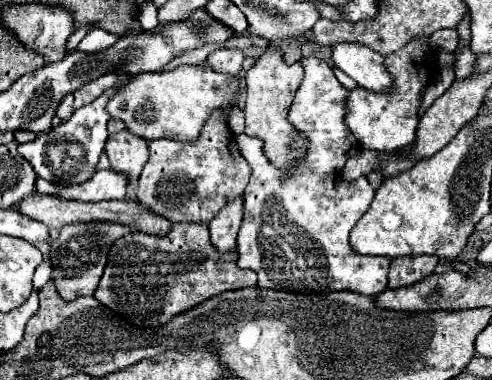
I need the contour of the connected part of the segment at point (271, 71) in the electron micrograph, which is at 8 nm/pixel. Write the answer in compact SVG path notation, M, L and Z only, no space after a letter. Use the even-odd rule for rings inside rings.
M266 47L264 55L256 61L256 65L246 73L246 129L244 133L256 139L264 141L264 155L276 169L282 173L282 177L294 175L296 165L304 161L304 153L308 147L308 139L304 133L300 133L290 121L288 121L288 109L294 101L294 93L300 87L304 79L302 63L286 65L282 61L282 55L274 51L274 47Z

